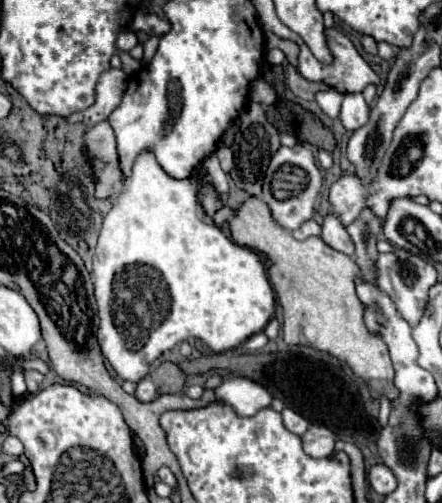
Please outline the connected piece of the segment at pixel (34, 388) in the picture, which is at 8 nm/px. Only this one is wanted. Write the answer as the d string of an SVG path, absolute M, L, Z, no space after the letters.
M27 371L25 373L25 383L27 383L27 393L37 393L39 385L43 381L43 375L39 371Z

